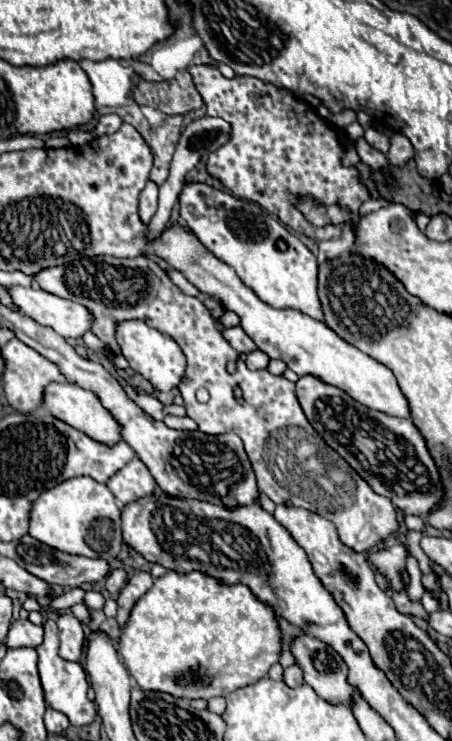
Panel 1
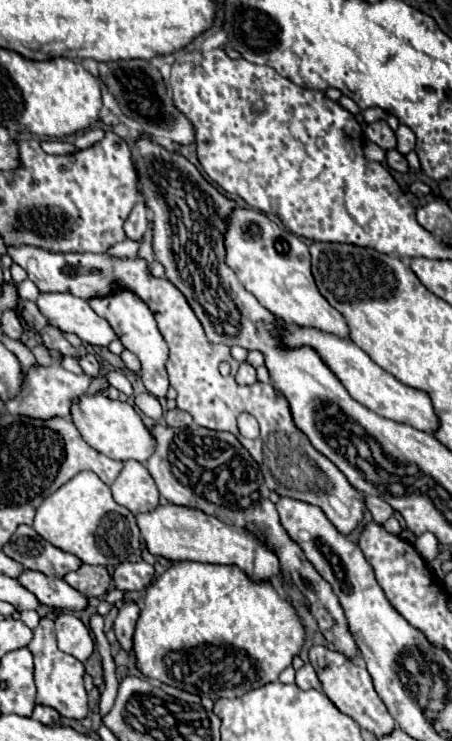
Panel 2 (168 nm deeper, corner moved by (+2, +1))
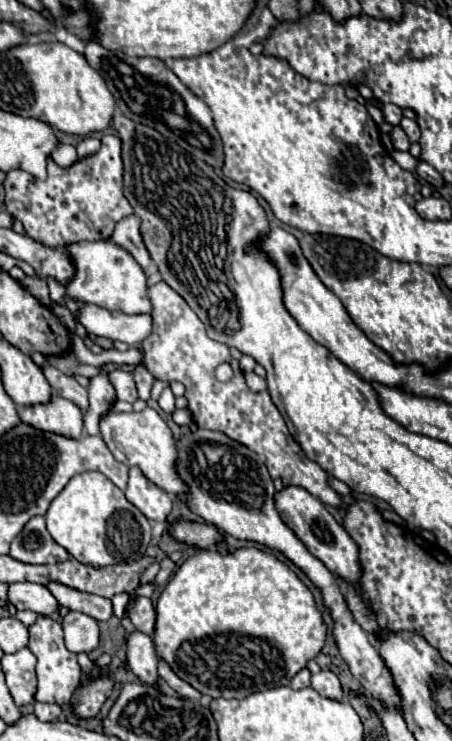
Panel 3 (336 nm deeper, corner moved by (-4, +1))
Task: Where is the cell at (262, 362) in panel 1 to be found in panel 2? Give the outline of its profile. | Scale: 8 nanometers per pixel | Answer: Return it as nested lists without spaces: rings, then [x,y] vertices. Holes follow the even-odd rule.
[[[242,362],[240,364],[240,370],[236,374],[236,382],[238,384],[254,384],[256,382],[256,370],[254,370],[254,366]]]

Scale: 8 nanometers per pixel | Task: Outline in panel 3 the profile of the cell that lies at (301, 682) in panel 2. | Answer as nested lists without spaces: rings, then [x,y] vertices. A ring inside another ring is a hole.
[[[318,672],[312,676],[312,688],[324,696],[324,698],[332,698],[332,700],[338,700],[342,702],[344,700],[344,690],[342,690],[342,684],[338,680],[338,676],[334,672]]]

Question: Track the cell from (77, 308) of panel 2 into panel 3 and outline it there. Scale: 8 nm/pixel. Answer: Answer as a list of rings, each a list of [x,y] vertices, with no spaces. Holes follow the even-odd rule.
[[[66,298],[66,306],[72,314],[78,316],[88,334],[104,336],[110,340],[122,340],[130,346],[140,344],[152,334],[152,316],[150,314],[124,314],[110,312],[100,306],[80,304]]]

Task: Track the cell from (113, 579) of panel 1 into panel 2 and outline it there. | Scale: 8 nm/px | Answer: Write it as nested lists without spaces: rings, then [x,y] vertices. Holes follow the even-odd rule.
[[[124,562],[118,564],[112,572],[112,582],[118,590],[132,592],[132,590],[144,590],[154,576],[154,568],[146,562]]]

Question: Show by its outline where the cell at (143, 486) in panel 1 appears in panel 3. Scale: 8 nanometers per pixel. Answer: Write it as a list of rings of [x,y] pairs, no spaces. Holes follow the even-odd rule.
[[[130,468],[130,480],[124,494],[148,520],[166,522],[172,510],[170,494],[166,494],[156,484],[148,482],[140,468]]]

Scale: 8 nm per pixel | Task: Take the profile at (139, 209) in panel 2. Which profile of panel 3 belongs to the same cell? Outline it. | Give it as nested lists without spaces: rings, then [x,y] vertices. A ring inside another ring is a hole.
[[[126,216],[124,220],[120,220],[120,224],[116,224],[110,242],[122,246],[124,250],[128,250],[132,254],[132,258],[142,266],[142,270],[146,272],[150,266],[150,256],[148,250],[144,248],[142,236],[140,236],[140,220],[136,220],[136,216]]]

